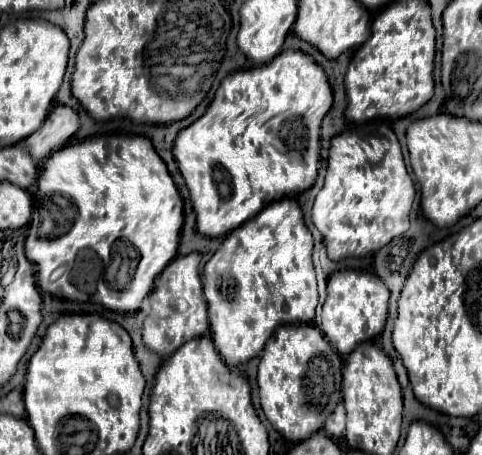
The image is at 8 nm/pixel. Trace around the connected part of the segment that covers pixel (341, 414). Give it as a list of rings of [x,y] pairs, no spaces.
[[[338,403],[334,413],[324,423],[324,433],[330,435],[332,439],[338,439],[344,435],[344,427],[346,427],[346,411],[344,411],[344,405]]]

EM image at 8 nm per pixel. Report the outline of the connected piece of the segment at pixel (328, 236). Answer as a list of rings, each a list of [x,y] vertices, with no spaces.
[[[386,123],[360,125],[332,139],[324,187],[316,195],[316,201],[312,207],[312,223],[322,233],[328,249],[328,257],[332,261],[342,261],[350,257],[368,257],[368,255],[374,255],[384,245],[388,245],[394,237],[408,231],[410,227],[408,213],[414,197],[416,197],[416,189],[406,171],[400,143],[394,131]]]

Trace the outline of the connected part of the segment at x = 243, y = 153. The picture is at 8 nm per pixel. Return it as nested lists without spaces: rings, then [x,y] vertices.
[[[282,51],[270,63],[228,75],[206,113],[182,129],[174,143],[174,157],[190,193],[196,229],[206,237],[224,237],[254,217],[268,203],[294,197],[314,185],[320,157],[320,123],[332,105],[328,77],[314,59],[302,51]]]

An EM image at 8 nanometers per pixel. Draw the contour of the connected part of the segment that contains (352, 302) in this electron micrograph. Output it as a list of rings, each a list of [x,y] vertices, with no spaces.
[[[336,271],[328,279],[328,297],[322,307],[322,323],[320,331],[326,335],[330,345],[338,351],[338,355],[348,355],[356,349],[358,343],[372,341],[382,333],[388,315],[388,297],[382,279],[370,273],[358,271]]]

